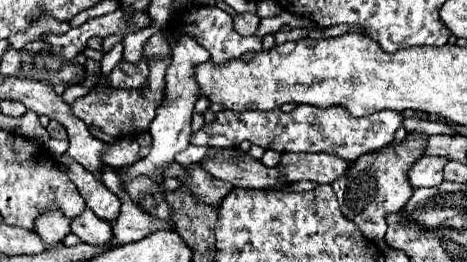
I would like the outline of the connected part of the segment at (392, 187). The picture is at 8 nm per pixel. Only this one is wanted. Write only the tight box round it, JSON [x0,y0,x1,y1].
[331,132,427,242]

